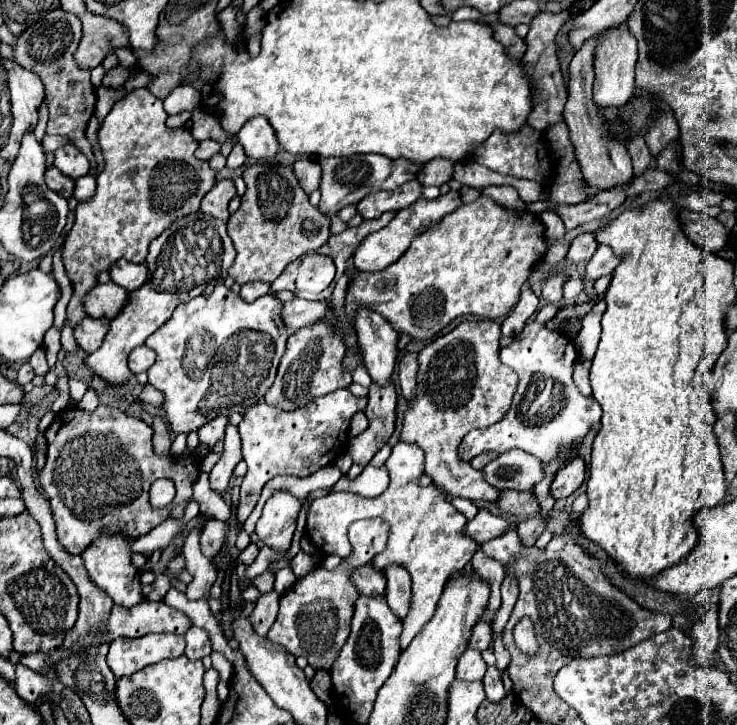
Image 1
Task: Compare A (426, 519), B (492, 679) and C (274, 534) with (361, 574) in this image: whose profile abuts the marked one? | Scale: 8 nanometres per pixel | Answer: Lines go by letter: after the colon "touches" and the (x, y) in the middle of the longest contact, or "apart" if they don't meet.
A: touches (376, 568)
B: apart
C: apart

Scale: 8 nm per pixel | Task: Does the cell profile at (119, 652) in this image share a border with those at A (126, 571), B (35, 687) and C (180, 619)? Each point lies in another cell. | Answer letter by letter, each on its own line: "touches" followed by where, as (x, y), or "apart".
A: apart
B: apart
C: touches (147, 633)

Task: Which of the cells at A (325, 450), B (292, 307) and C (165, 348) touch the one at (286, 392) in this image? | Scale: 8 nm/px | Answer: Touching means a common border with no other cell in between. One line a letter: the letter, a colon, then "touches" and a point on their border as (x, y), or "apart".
A: touches (306, 404)
B: touches (309, 325)
C: touches (278, 366)

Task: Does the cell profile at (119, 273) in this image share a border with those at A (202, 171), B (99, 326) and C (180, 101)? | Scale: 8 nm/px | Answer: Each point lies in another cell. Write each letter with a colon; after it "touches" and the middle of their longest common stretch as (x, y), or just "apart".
A: touches (125, 259)
B: apart
C: apart

